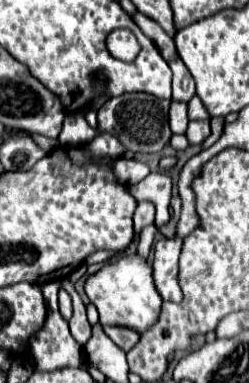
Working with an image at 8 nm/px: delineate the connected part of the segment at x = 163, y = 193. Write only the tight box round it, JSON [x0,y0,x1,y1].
[129,173,171,227]

